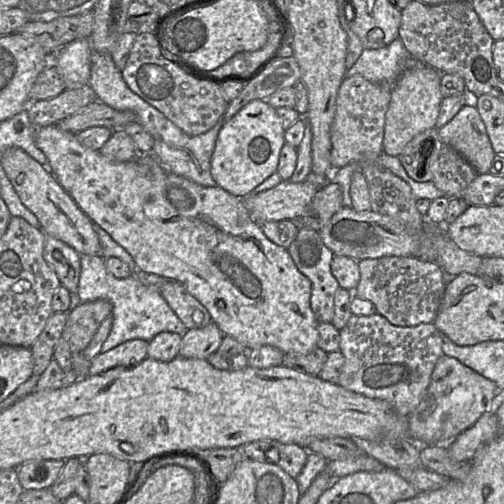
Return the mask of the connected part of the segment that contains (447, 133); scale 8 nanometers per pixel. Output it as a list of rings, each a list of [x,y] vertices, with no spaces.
[[[465,104],[437,131],[441,141],[458,151],[478,174],[490,173],[496,153],[476,107]]]

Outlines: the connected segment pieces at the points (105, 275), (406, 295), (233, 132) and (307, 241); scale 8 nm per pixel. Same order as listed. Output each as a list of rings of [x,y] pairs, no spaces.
[[[97,223],[93,228],[98,235],[101,255],[80,254],[81,270],[77,294],[74,295],[74,305],[82,302],[106,300],[113,306],[111,316],[113,324],[111,331],[101,347],[105,353],[114,347],[133,339],[142,339],[150,342],[161,332],[172,332],[184,335],[187,328],[160,294],[158,288],[140,282],[135,275],[118,279],[108,272],[105,266],[107,257],[117,257],[124,261],[132,272],[137,270],[131,255]]]
[[[382,256],[358,261],[360,280],[354,296],[371,301],[377,312],[396,326],[417,326],[434,322],[446,283],[439,265],[409,256]]]
[[[255,99],[244,105],[221,127],[211,157],[211,175],[216,186],[236,197],[246,197],[256,186],[276,172],[280,151],[285,144],[284,128],[275,108],[268,102]]]
[[[299,226],[294,241],[287,249],[298,270],[311,281],[311,309],[319,323],[332,323],[334,317],[334,297],[340,288],[337,279],[331,272],[331,261],[333,252],[323,243],[319,232],[306,227]]]

